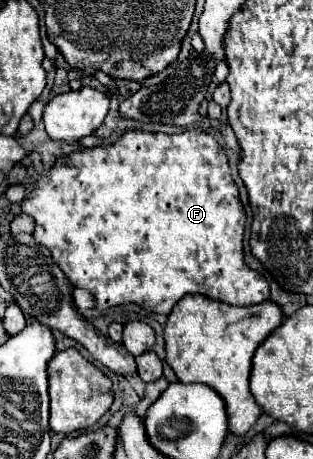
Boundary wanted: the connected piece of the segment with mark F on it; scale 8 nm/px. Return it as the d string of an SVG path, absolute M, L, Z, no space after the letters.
M132 129L126 131L116 143L112 145L100 145L94 149L80 149L70 155L58 157L58 161L42 171L34 183L34 189L26 195L22 201L22 213L30 215L34 219L34 239L36 243L48 247L52 253L52 261L62 269L62 273L68 277L68 281L74 287L82 287L88 293L94 295L96 299L96 309L108 309L112 305L124 305L124 303L136 303L144 307L146 311L154 313L164 313L168 315L172 307L186 295L186 293L200 293L218 301L226 301L230 305L254 305L260 301L266 301L270 297L270 287L268 281L264 279L262 273L250 269L244 259L244 225L246 225L246 213L244 205L240 201L240 191L234 179L230 177L230 163L224 153L224 149L218 147L216 139L204 131L190 129L184 133L176 135L166 135L166 133L150 133L150 131L140 131Z

